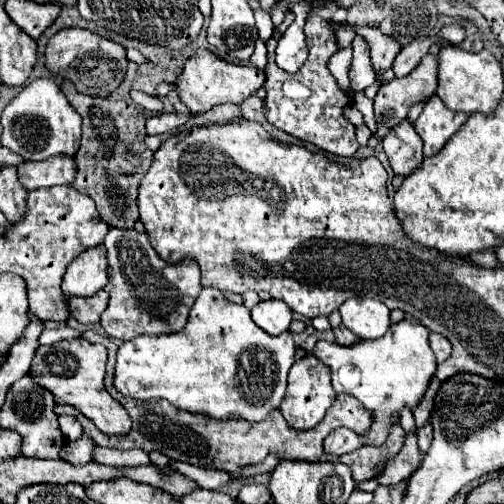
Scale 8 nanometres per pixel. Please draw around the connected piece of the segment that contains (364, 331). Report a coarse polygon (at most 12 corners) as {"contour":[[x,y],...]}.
{"contour":[[371,298],[339,308],[343,326],[359,338],[381,338],[389,308]]}

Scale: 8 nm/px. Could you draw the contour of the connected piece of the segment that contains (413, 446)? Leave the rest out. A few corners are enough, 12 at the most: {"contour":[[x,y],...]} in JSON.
{"contour":[[417,430],[377,476],[383,486],[407,480],[421,464]]}

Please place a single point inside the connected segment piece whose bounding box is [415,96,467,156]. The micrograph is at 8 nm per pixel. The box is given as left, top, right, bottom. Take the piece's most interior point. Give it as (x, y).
(437, 123)

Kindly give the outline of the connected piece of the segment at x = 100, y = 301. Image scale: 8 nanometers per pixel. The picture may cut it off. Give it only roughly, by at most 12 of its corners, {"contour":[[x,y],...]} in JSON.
{"contour":[[107,292],[71,296],[71,316],[81,324],[97,324],[107,308]]}

